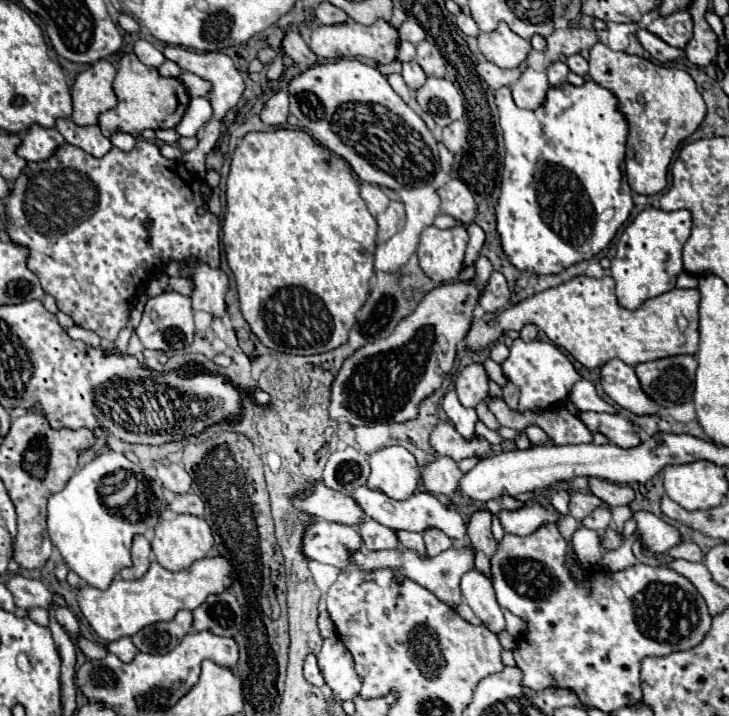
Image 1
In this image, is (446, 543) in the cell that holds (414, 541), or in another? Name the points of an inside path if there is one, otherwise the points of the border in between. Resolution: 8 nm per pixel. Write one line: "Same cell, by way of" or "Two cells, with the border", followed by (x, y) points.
Two cells, with the border (422, 534), (428, 556)

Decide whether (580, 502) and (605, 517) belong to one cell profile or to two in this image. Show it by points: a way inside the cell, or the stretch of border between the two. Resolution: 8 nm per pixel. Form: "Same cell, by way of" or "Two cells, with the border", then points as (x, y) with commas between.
Two cells, with the border (579, 523), (588, 514), (591, 514), (595, 509), (609, 507)

